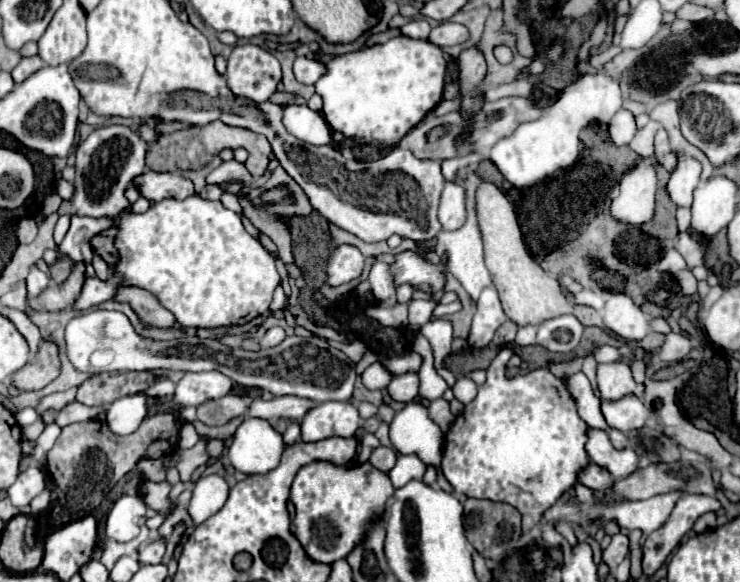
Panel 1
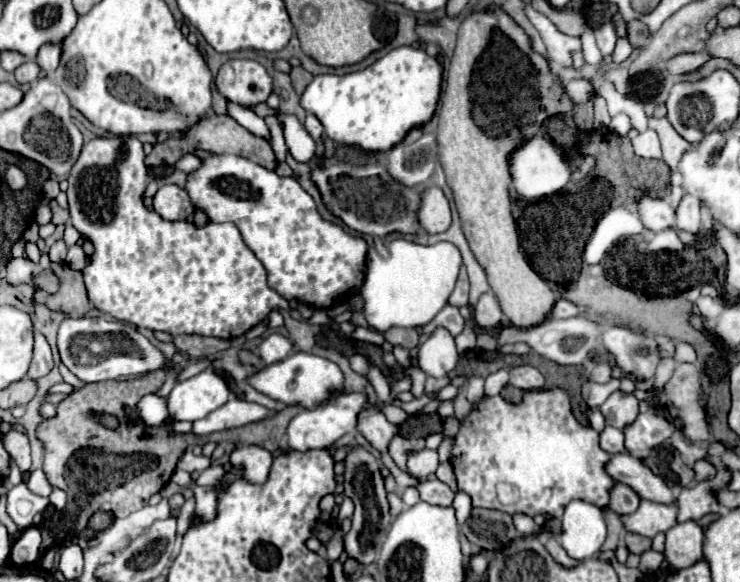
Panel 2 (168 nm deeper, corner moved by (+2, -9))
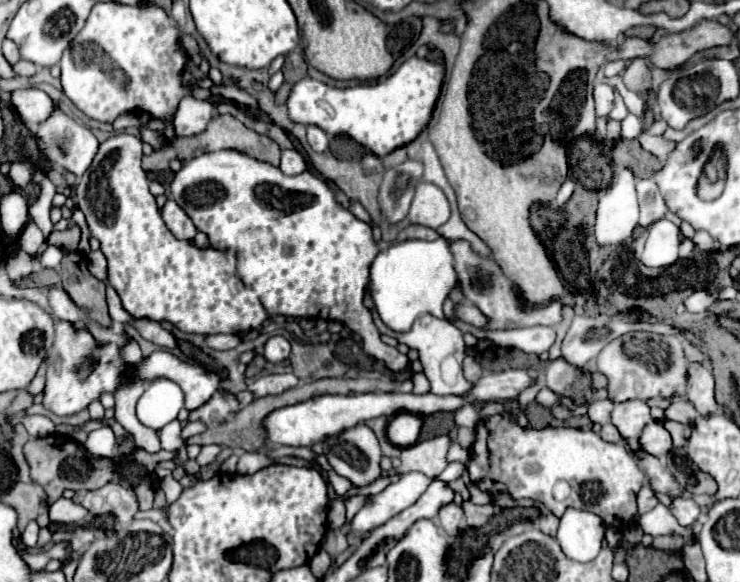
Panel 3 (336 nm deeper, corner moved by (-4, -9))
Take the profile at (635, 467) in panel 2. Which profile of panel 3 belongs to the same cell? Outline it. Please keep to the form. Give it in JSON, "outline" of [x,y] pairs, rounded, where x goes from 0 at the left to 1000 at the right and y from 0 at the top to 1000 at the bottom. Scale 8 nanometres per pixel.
{"outline":[[[911,854],[905,864],[905,881],[911,881],[911,888],[916,892],[919,902],[932,905],[949,881],[949,871],[935,857],[935,854]]]}

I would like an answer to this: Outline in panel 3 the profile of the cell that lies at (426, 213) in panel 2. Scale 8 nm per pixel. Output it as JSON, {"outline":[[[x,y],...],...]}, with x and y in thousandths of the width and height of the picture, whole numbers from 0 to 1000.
{"outline":[[[578,311],[565,314],[559,345],[551,363],[551,380],[581,393],[592,393],[605,376],[608,376],[608,352],[597,325],[592,325]]]}

